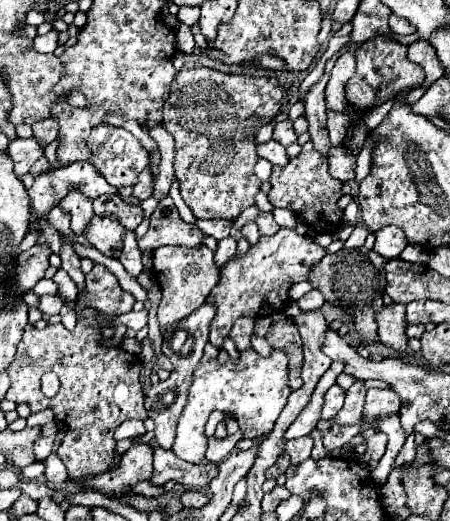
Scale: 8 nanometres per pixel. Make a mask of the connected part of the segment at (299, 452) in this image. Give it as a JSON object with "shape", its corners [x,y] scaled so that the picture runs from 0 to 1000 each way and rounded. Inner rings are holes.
{"shape":[[[687,835],[642,846],[633,854],[633,869],[647,877],[647,893],[664,893],[669,885],[678,885],[691,873],[691,862],[696,862],[696,843]]]}

